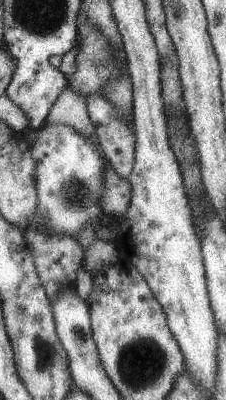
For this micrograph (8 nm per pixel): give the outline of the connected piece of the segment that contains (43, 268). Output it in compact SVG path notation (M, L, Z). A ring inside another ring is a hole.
M40 228L24 231L27 252L32 254L34 267L50 301L61 286L74 285L76 271L81 266L82 247L73 238L48 235Z

